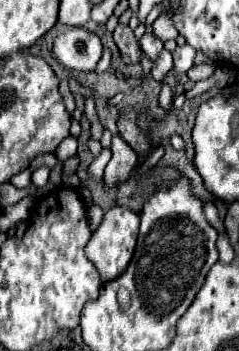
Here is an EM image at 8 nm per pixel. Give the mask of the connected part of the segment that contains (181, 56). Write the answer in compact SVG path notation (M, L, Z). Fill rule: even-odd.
M189 44L187 46L177 46L175 52L173 52L173 68L171 68L171 74L177 76L177 74L187 72L193 66L193 60L195 60L195 50Z

